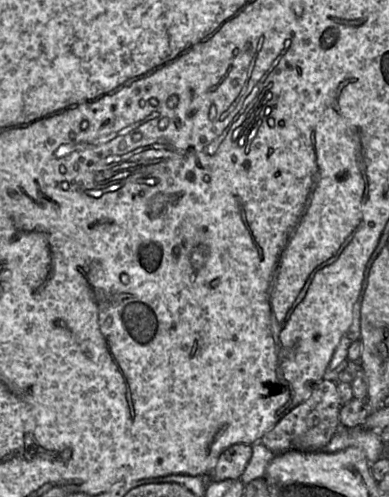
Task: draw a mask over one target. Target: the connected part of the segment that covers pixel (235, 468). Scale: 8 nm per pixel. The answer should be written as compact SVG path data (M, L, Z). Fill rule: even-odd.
M239 443L225 449L219 456L215 467L207 475L214 481L238 480L252 456L252 445Z

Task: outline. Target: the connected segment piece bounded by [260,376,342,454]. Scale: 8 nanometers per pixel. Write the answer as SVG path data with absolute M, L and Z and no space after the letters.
M324 378L312 393L298 406L283 416L260 442L276 454L291 450L316 452L323 450L340 428L339 414L342 407L337 382Z

